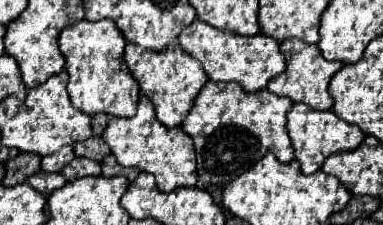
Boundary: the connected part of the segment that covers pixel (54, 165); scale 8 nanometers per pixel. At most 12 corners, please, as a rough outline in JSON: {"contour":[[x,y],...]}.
{"contour":[[71,145],[43,157],[41,169],[59,173],[75,157]]}

